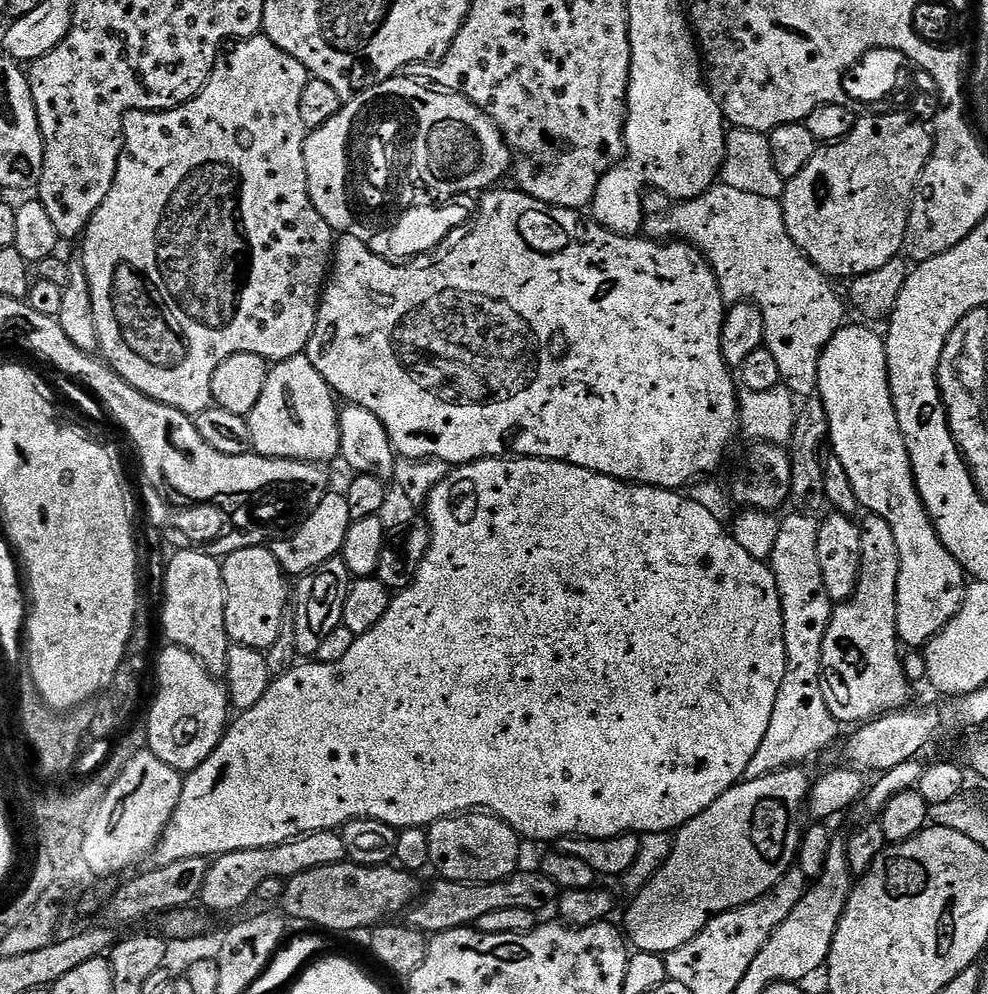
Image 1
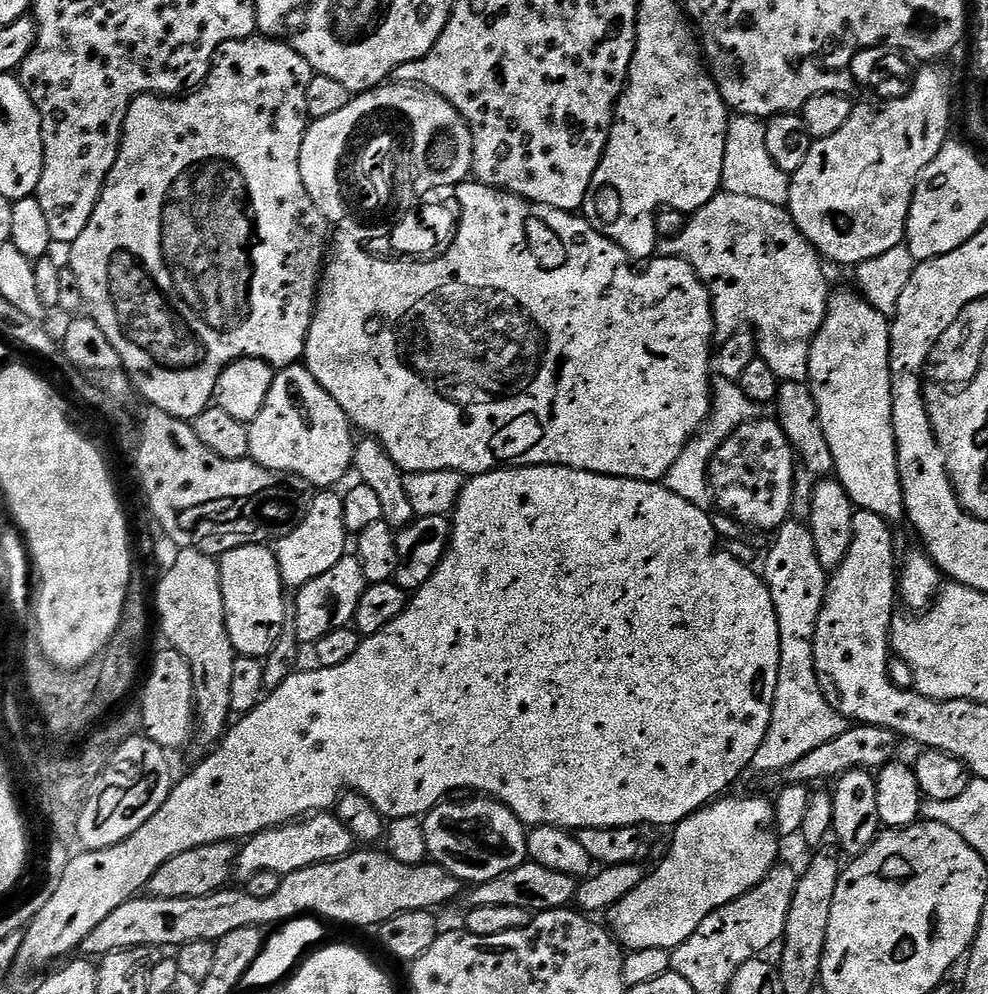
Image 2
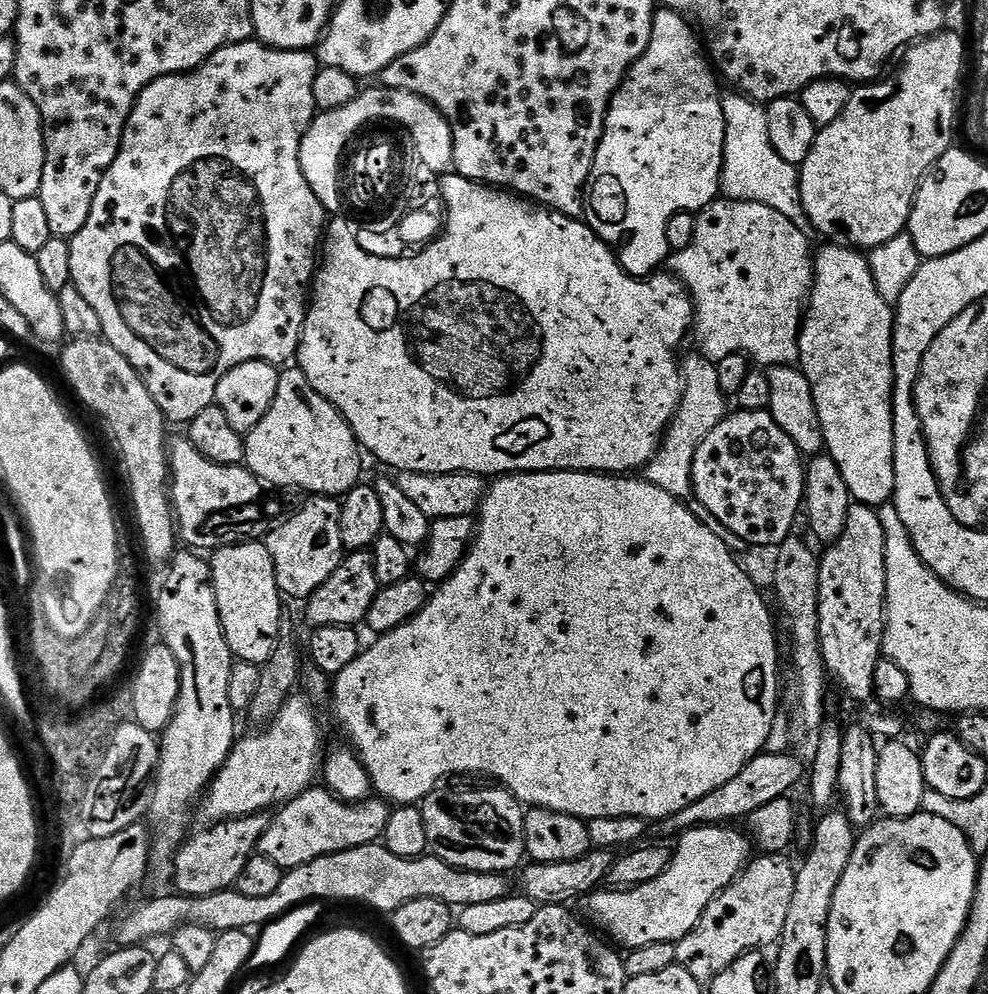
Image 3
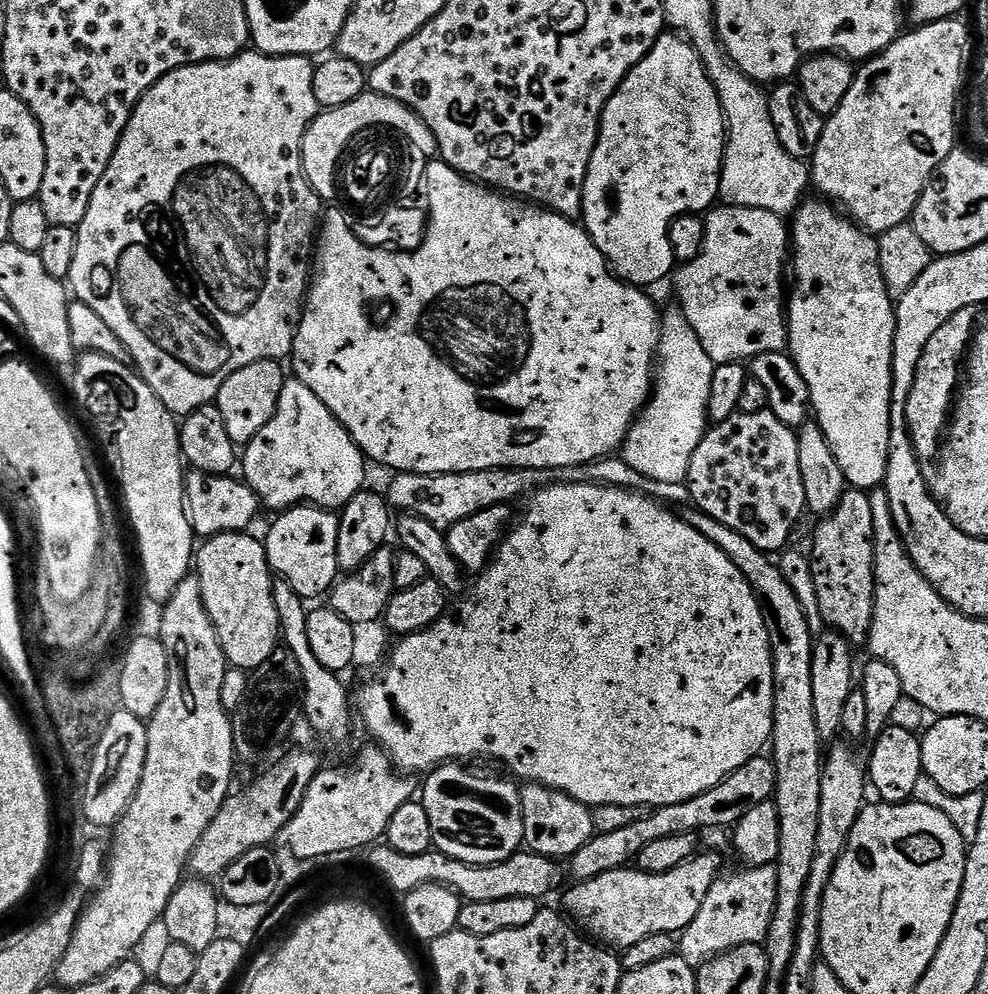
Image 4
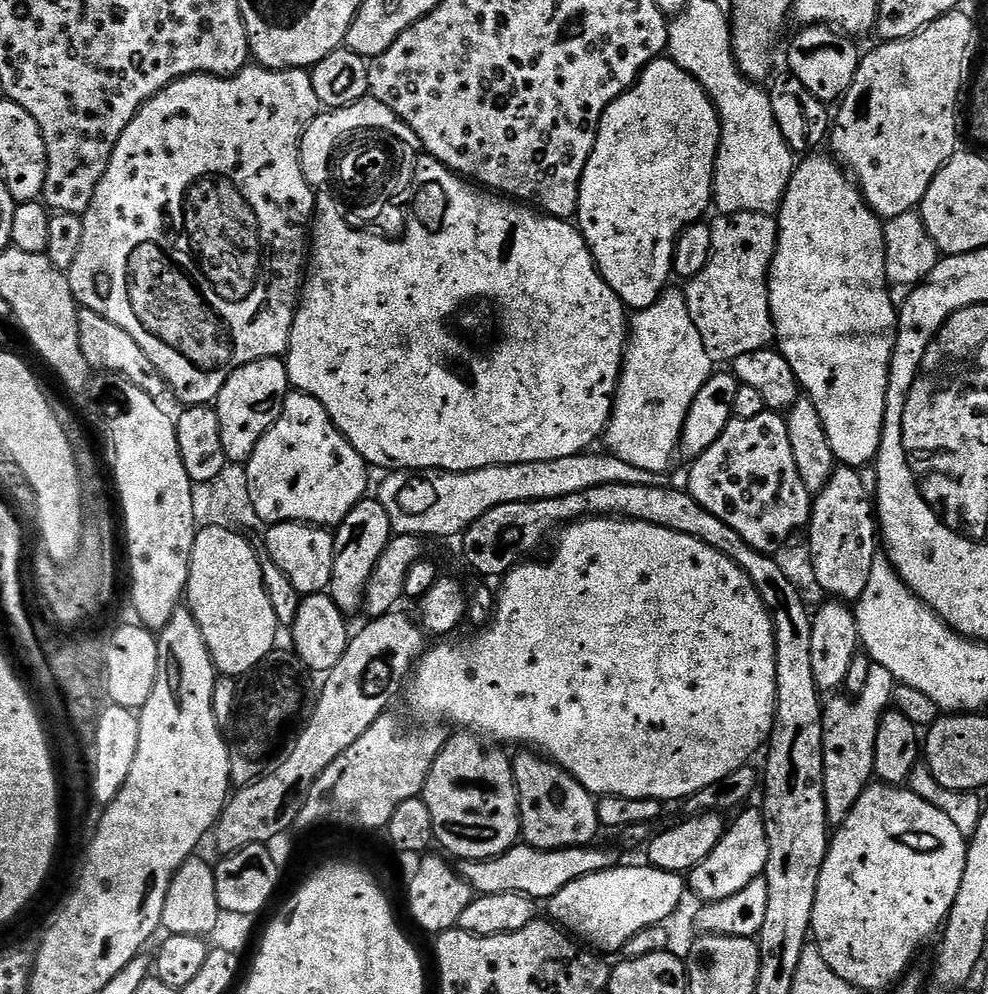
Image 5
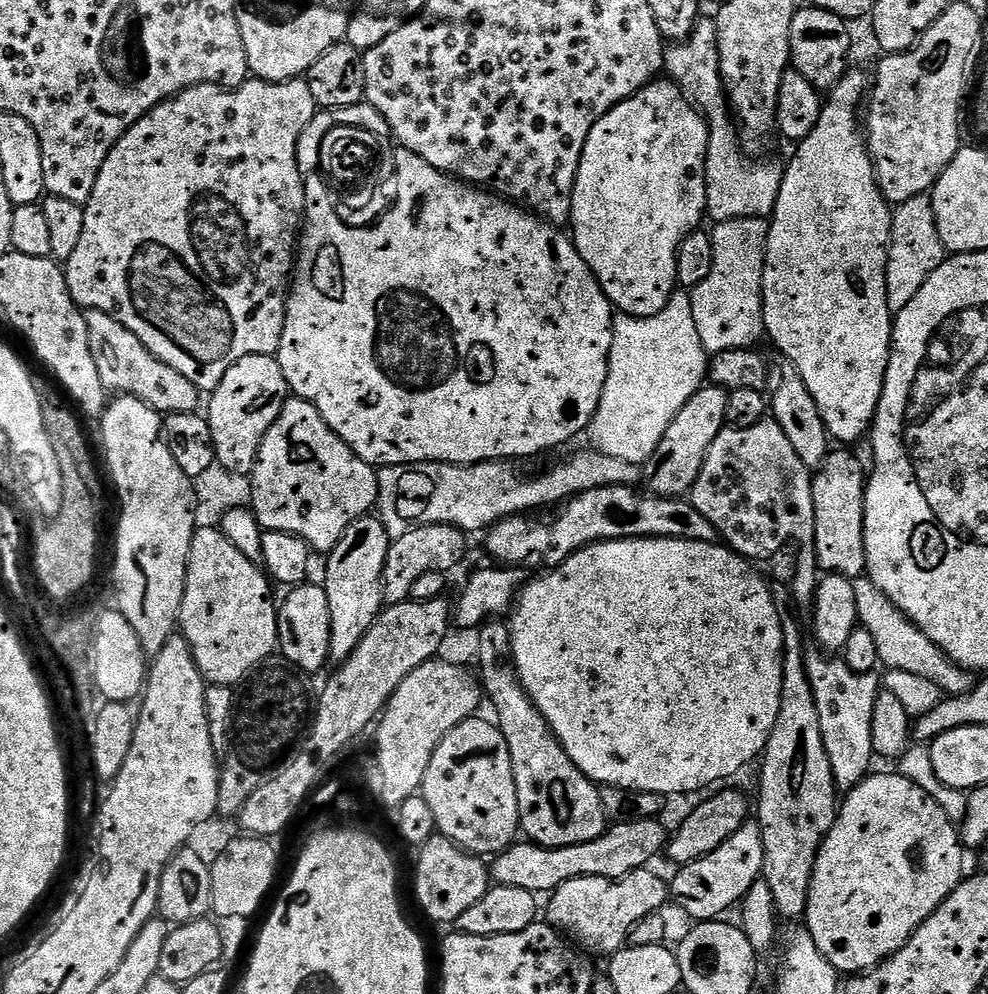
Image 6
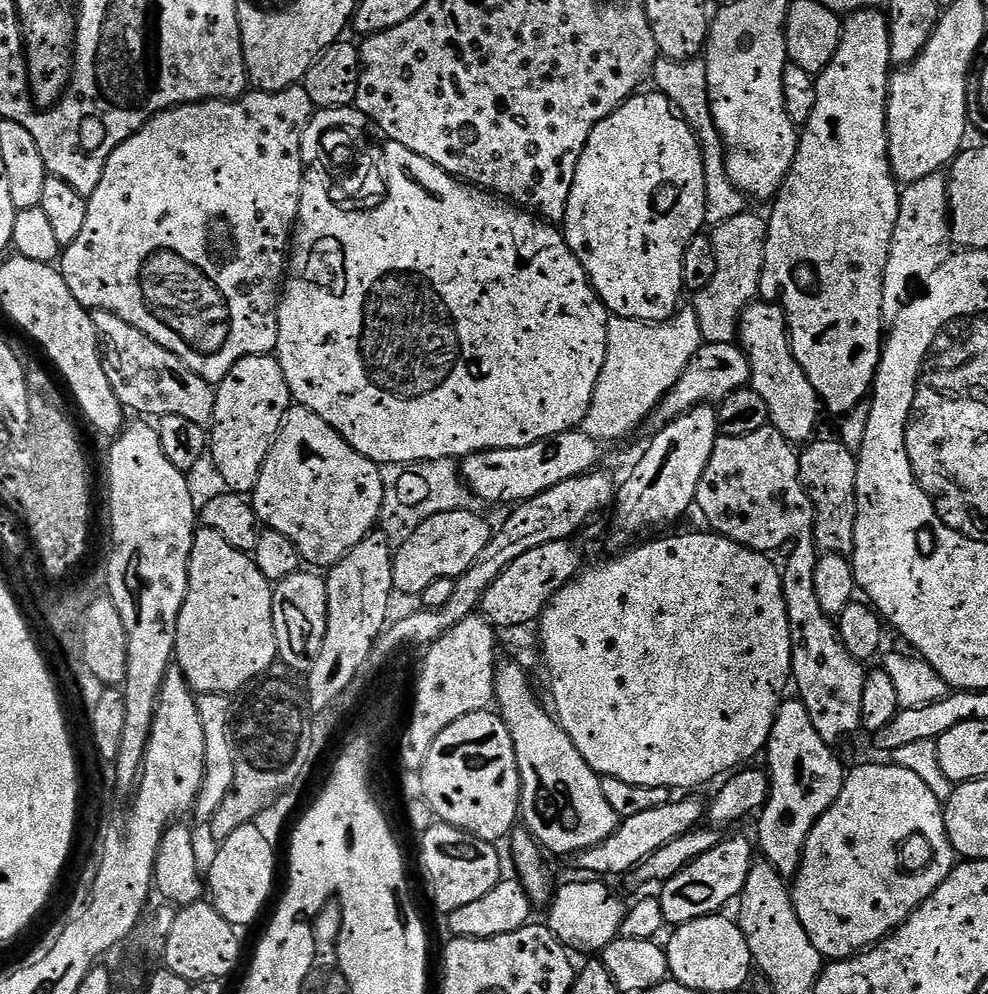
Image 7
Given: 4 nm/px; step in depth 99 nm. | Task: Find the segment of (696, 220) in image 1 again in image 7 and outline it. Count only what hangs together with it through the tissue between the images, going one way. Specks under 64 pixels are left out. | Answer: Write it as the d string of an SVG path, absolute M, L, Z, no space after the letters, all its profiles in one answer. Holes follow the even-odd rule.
M746 210L738 214L738 218L730 218L730 222L715 225L710 235L714 258L718 258L718 271L710 286L694 296L700 339L704 344L736 344L740 334L740 313L760 296L768 221L763 215L755 216L752 210Z

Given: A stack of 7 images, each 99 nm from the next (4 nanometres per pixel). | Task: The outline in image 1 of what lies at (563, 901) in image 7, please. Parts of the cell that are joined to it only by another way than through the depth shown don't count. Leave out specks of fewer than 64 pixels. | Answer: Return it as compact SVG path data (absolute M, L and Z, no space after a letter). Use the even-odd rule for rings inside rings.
M793 766L780 772L768 772L764 776L745 779L726 790L726 794L706 806L702 814L678 829L670 858L666 858L658 874L654 874L647 885L631 897L632 905L624 916L622 928L627 943L635 951L663 954L678 950L678 946L693 940L713 916L762 898L762 894L766 894L792 869L797 863L800 838L806 827L805 808L810 779L804 770L803 767Z

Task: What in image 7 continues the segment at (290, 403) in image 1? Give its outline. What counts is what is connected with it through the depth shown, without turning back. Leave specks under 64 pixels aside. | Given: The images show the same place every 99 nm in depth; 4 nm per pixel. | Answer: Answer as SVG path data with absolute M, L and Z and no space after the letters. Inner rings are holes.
M293 406L284 416L250 503L264 528L286 534L294 542L305 565L328 570L379 525L380 465L358 454L318 414Z

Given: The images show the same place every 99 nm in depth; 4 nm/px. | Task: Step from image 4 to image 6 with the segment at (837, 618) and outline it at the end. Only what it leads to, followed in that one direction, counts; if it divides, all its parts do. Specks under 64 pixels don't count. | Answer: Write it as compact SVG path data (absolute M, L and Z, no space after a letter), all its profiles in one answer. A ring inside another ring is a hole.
M848 450L829 451L828 457L812 477L814 518L816 519L816 563L824 570L838 570L839 575L860 578L866 572L866 538L864 537L864 490L866 473L858 467L858 458Z

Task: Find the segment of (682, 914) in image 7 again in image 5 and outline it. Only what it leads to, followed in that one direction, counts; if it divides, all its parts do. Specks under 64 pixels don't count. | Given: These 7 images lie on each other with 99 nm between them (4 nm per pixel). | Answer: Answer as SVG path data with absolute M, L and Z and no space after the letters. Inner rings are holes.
M748 806L735 817L736 821L729 823L724 830L724 837L710 850L708 857L687 873L686 884L694 895L704 904L722 902L722 898L730 898L730 894L738 894L738 890L743 890L745 886L750 886L750 882L761 879L764 875L764 867L768 861L768 839L766 838L766 826L764 825L764 813L759 807Z

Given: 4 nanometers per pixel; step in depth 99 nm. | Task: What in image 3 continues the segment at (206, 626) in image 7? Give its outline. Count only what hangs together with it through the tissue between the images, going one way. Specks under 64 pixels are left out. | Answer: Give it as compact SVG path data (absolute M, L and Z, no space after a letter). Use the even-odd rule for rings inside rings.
M262 542L228 544L225 548L223 546L217 547L211 553L210 563L212 565L212 585L218 602L220 625L233 657L236 660L245 660L251 664L262 666L270 658L270 654L274 654L274 650L282 640L280 637L280 600L282 601L282 593L274 574L274 562L270 558L270 550Z

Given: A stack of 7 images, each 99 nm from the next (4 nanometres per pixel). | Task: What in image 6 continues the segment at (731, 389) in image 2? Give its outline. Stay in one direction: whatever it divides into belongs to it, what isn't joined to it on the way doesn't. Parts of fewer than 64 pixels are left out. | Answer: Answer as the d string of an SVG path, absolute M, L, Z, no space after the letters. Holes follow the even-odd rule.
M687 291L673 292L668 305L653 316L613 315L606 382L598 410L586 429L586 436L592 439L591 447L602 454L610 454L610 458L622 458L622 462L641 466L647 464L654 450L658 450L666 430L670 430L670 422L674 422L682 406L686 406L686 402L694 398L709 372L710 353L702 346L702 338L698 338L694 306Z

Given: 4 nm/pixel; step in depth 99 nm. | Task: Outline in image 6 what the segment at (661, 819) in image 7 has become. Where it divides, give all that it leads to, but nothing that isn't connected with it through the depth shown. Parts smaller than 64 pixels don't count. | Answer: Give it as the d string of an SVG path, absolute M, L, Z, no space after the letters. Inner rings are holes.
M659 819L651 820L626 820L613 823L605 827L604 833L590 842L578 842L574 846L562 846L561 848L544 848L540 844L531 842L513 843L504 849L491 861L490 876L496 884L502 886L518 886L525 888L537 894L551 894L555 892L558 886L570 882L574 878L610 878L611 880L620 880L626 874L630 874L639 868L649 867L656 855L665 851L666 845L670 839L669 829L664 829L660 825Z

